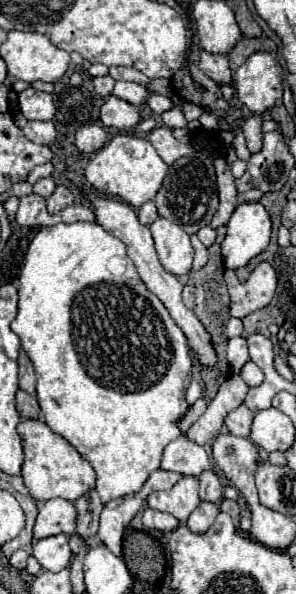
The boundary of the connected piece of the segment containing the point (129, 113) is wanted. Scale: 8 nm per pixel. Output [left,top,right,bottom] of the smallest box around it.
[100,96,140,130]

